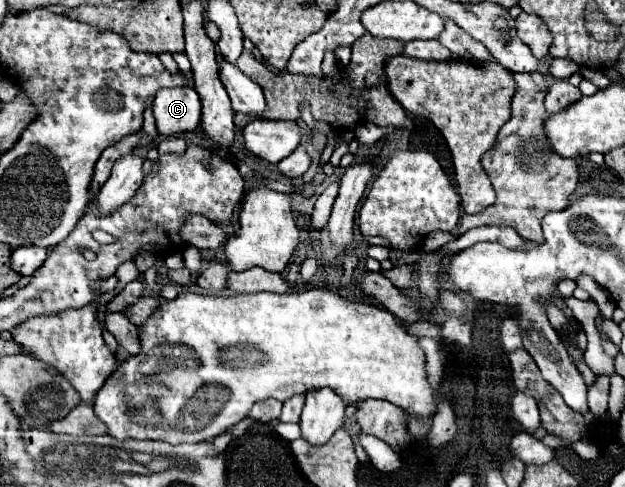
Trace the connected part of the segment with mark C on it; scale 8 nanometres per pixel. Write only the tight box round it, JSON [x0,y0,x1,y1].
[152,85,200,137]

